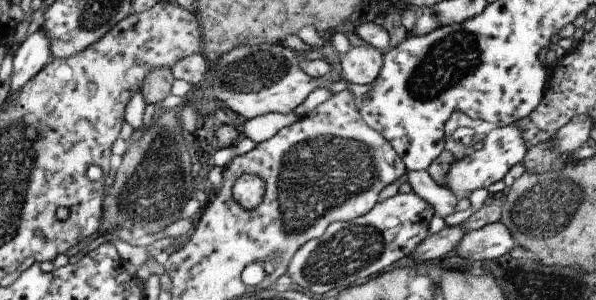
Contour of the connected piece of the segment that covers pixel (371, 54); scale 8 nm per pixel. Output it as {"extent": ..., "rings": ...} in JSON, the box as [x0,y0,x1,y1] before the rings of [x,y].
{"extent":[340,44,383,83],"rings":[[[366,44],[353,47],[340,55],[340,79],[345,79],[348,83],[372,83],[378,77],[382,64],[383,54],[374,46]]]}

